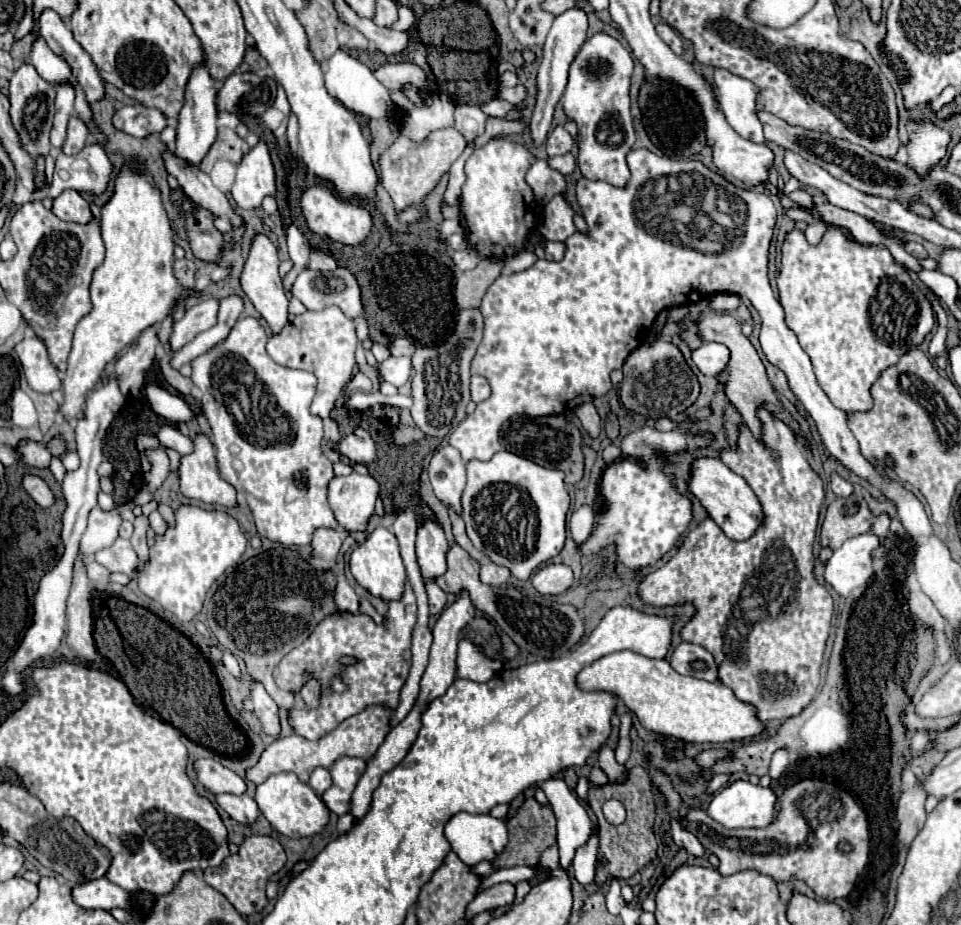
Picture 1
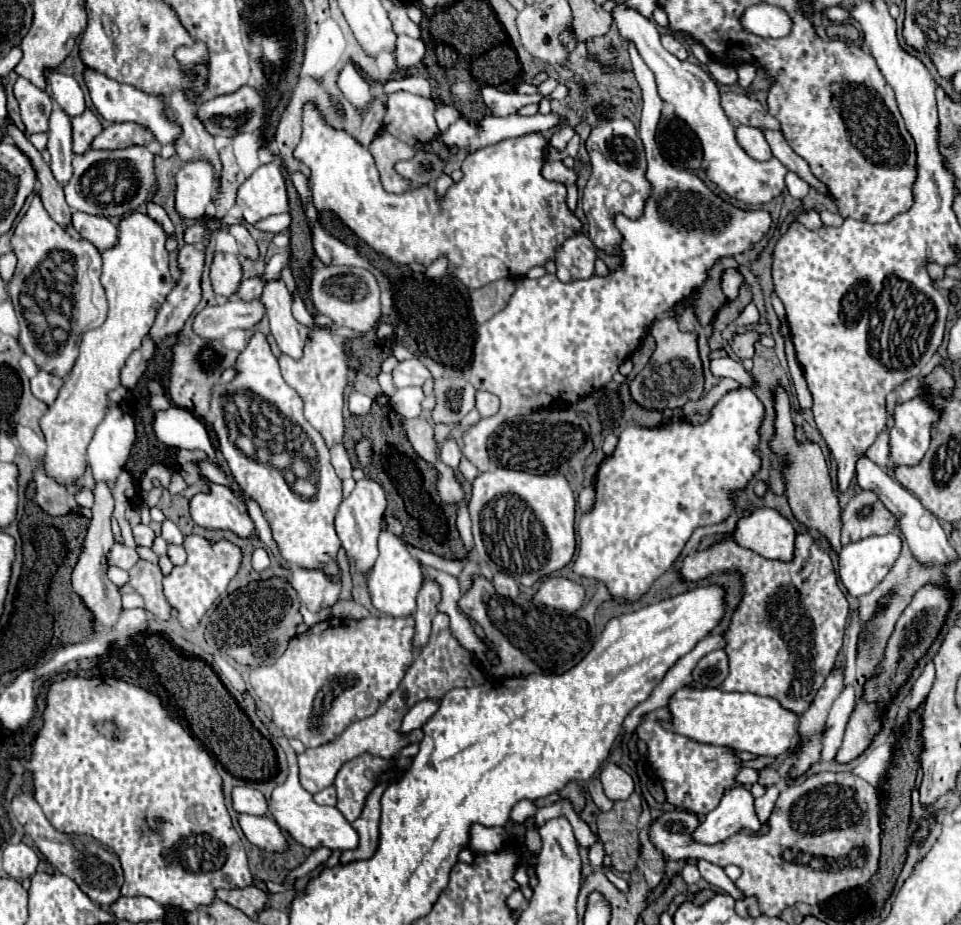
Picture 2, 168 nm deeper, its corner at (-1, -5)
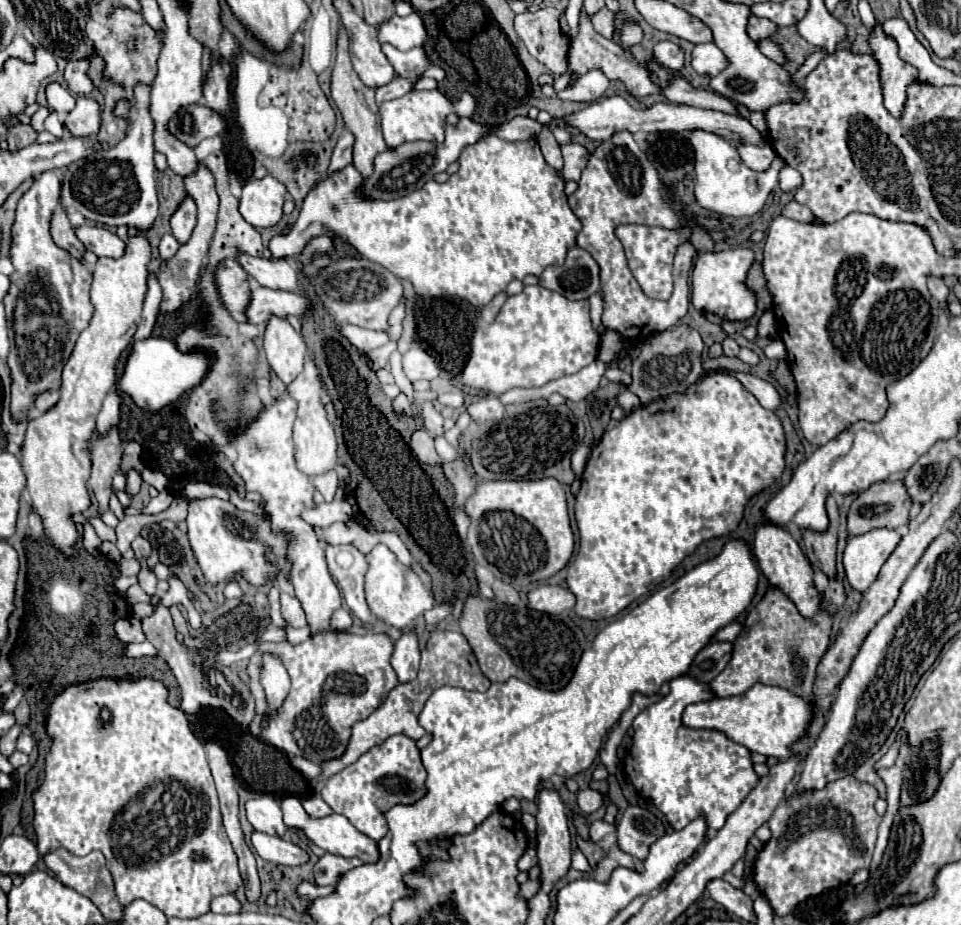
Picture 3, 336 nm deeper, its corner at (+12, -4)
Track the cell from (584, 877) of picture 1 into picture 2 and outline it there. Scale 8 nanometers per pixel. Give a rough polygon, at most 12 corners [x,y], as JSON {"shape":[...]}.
{"shape":[[598,841],[588,851],[588,861],[592,867],[602,867],[604,847]]}

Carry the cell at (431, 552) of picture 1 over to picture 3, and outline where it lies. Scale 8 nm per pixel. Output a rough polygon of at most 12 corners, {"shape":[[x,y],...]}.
{"shape":[[413,632],[395,642],[391,656],[399,682],[417,678],[419,648]]}

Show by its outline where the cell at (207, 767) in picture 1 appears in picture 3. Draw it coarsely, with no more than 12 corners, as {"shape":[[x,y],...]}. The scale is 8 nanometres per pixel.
{"shape":[[275,798],[249,800],[247,820],[257,832],[283,838],[289,826]]}

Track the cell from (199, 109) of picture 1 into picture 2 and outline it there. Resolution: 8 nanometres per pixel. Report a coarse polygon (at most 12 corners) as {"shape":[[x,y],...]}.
{"shape":[[210,161],[176,173],[176,209],[202,217],[212,193]]}

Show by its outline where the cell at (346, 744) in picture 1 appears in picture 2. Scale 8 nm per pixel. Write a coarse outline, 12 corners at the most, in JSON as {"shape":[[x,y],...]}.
{"shape":[[448,615],[372,717],[298,755],[308,793],[362,755],[392,759],[422,731],[400,735],[406,711],[486,673],[458,645]]}

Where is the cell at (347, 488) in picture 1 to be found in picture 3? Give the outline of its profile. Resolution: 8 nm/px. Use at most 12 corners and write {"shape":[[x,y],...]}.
{"shape":[[327,546],[329,574],[351,612],[371,626],[365,602],[365,556],[353,546]]}

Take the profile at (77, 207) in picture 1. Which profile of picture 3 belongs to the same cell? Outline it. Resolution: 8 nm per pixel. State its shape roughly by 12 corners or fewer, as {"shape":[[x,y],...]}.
{"shape":[[99,226],[75,230],[97,256],[121,258],[125,240]]}

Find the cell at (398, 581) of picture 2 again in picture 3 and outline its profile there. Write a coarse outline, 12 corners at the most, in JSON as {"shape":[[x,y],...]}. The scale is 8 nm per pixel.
{"shape":[[387,546],[367,554],[375,618],[405,630],[435,606],[425,578]]}

